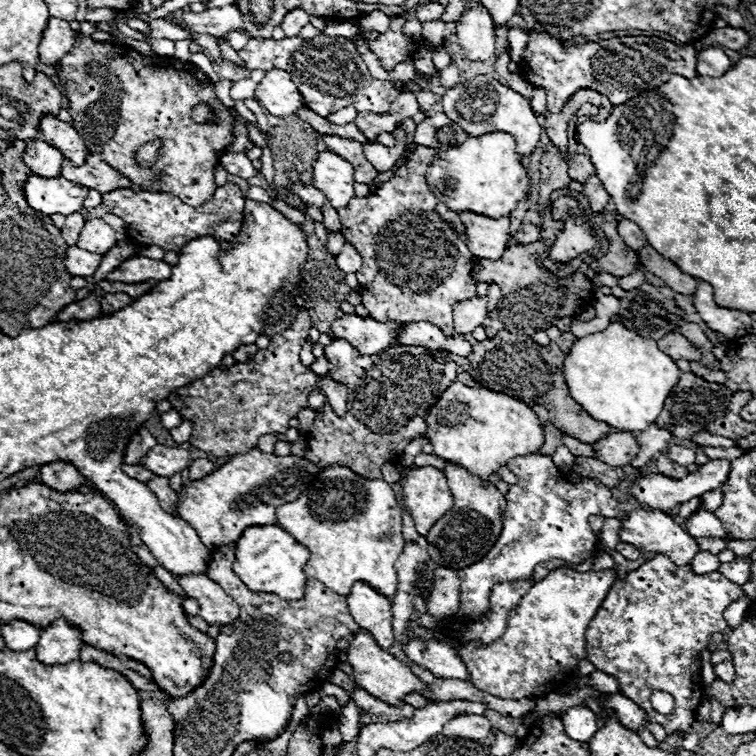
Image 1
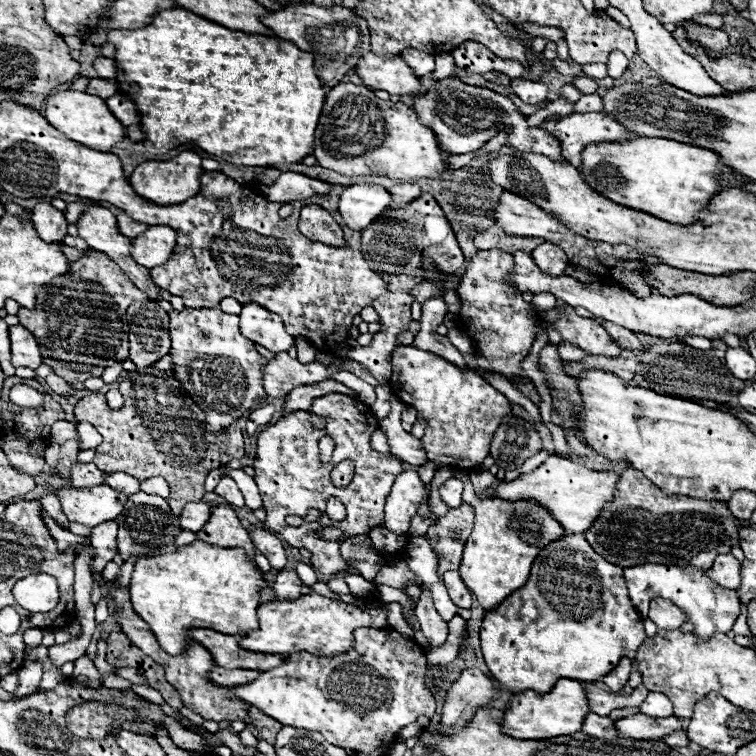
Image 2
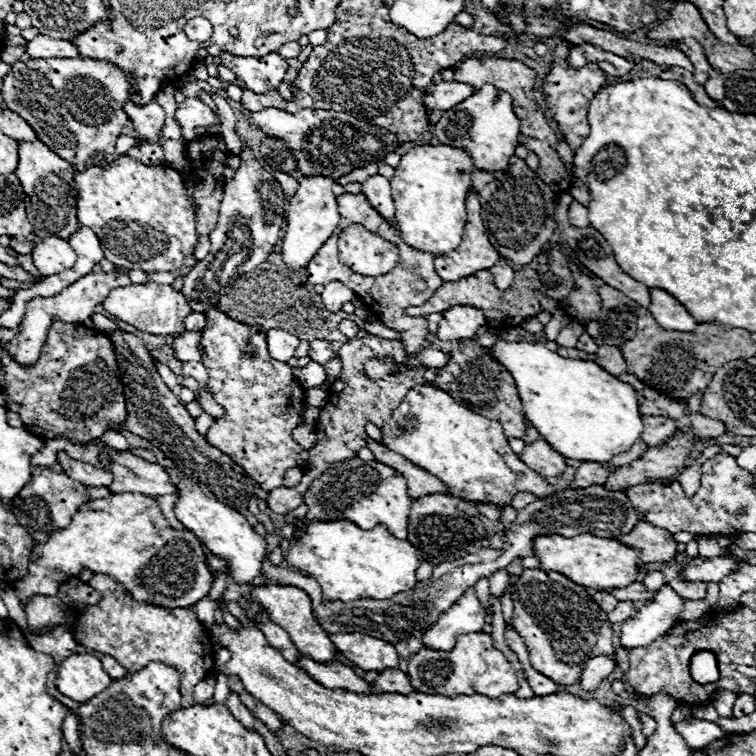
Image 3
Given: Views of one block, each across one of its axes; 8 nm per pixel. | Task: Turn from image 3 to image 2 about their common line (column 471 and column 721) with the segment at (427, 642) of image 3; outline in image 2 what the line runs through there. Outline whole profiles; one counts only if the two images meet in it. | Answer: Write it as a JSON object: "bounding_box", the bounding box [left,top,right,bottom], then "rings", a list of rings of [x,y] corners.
{"bounding_box":[624,566,740,638],"rings":[[[634,566],[630,570],[624,570],[624,578],[630,590],[630,598],[636,606],[636,610],[646,616],[648,602],[656,596],[662,596],[666,600],[672,600],[676,606],[680,606],[690,624],[694,624],[694,636],[698,638],[712,638],[716,632],[728,634],[740,616],[740,600],[736,596],[736,590],[722,590],[716,586],[710,578],[702,576],[698,568],[680,568],[680,566]]]}

